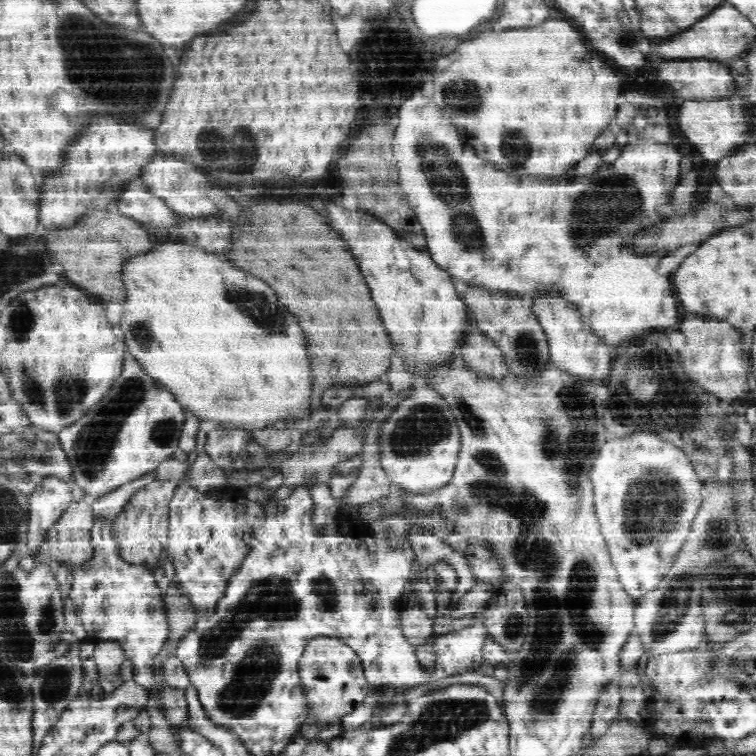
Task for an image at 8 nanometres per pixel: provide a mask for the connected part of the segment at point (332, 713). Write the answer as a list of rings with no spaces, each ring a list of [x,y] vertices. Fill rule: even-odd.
[[[336,635],[314,636],[308,641],[299,660],[299,675],[313,704],[309,717],[318,716],[333,722],[358,708],[366,700],[370,686],[360,655],[349,642]]]

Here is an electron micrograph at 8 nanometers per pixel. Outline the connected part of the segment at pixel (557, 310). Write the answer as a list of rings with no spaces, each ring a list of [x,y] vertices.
[[[558,298],[533,301],[534,312],[546,333],[551,353],[551,364],[560,372],[574,376],[579,382],[606,384],[612,372],[614,358],[618,352],[608,348],[578,318],[578,313],[569,304],[562,304]]]

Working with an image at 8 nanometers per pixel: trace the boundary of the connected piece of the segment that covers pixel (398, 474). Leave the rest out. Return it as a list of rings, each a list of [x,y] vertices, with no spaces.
[[[417,383],[379,424],[377,459],[399,492],[407,496],[428,494],[450,482],[462,448],[460,434],[456,417],[438,387]]]

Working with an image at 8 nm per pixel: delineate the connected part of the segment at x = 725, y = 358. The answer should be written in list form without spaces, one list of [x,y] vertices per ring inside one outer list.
[[[688,314],[682,320],[682,328],[678,329],[688,336],[688,350],[680,350],[688,375],[694,377],[696,383],[700,383],[709,393],[741,404],[751,391],[750,378],[753,376],[753,349],[751,344],[745,344],[746,336],[730,321],[718,317],[700,318],[694,314]]]

